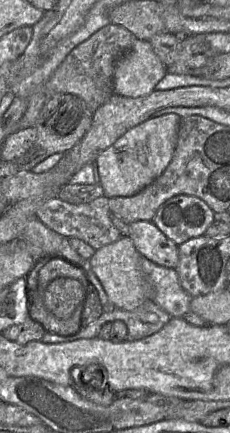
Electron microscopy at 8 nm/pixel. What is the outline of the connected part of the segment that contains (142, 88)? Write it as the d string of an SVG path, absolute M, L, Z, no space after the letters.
M137 39L131 49L115 63L115 95L139 98L155 91L167 69L148 41Z

